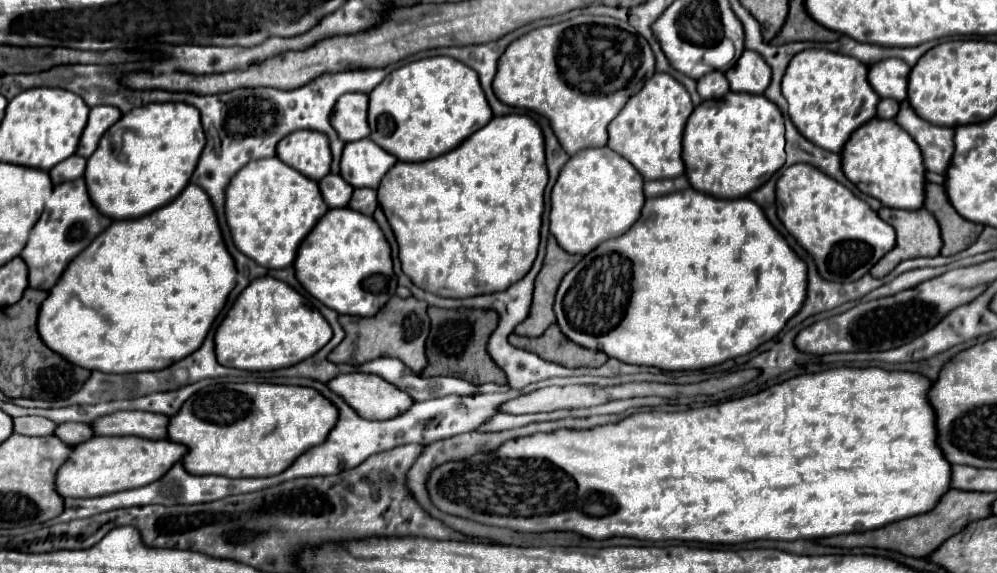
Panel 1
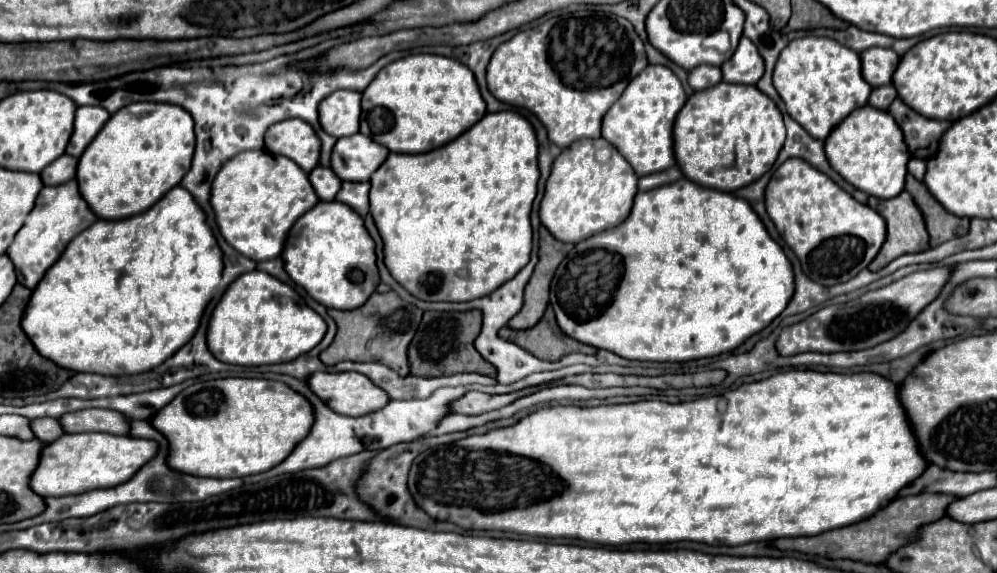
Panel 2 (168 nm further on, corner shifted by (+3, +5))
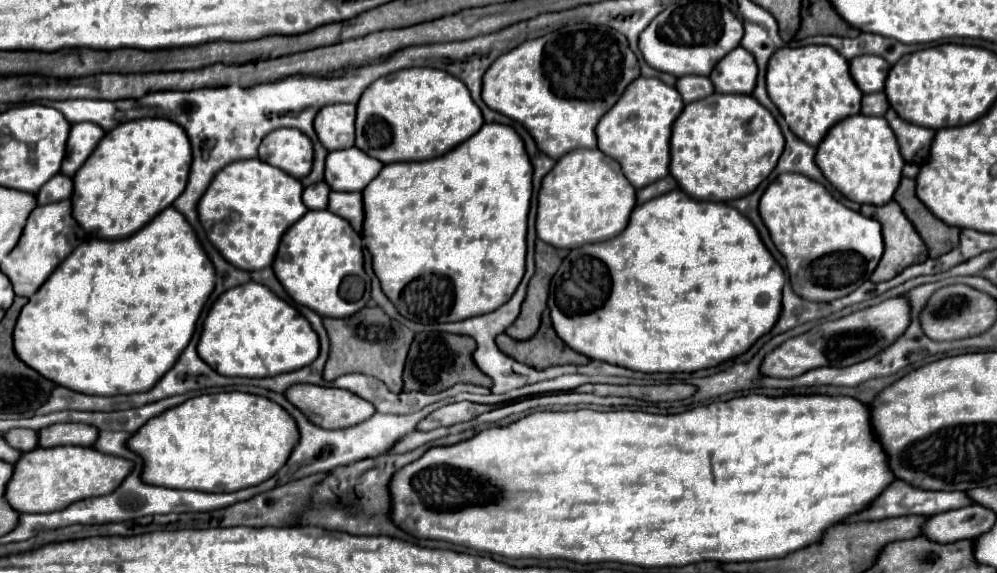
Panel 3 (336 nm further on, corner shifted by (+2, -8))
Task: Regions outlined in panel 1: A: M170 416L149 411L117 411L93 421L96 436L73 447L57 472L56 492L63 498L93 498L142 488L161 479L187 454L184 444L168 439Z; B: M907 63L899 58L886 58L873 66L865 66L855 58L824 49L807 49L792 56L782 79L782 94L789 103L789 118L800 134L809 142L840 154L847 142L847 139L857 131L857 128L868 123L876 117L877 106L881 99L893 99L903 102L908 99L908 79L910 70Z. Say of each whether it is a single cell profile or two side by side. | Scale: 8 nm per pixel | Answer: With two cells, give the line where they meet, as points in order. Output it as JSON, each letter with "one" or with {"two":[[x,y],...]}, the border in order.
{"A":{"two":[[96,435],[129,434],[150,439],[167,439]]},"B":{"two":[[868,67],[868,82],[881,98]]}}

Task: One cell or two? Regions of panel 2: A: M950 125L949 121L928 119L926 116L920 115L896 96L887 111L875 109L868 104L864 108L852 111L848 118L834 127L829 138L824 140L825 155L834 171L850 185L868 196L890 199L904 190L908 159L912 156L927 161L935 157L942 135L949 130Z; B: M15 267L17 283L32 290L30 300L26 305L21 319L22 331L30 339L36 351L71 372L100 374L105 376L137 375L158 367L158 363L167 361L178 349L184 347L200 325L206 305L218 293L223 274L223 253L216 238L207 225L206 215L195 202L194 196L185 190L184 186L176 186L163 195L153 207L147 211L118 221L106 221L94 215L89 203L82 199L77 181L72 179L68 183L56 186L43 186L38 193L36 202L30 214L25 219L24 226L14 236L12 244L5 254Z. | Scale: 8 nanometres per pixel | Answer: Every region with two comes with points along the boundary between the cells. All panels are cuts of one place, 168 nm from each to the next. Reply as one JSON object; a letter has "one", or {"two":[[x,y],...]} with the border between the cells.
{"A":{"two":[[887,110],[887,113],[901,131],[907,151],[911,155]]},"B":{"two":[[96,220],[82,230],[65,247],[57,260],[32,290]]}}

